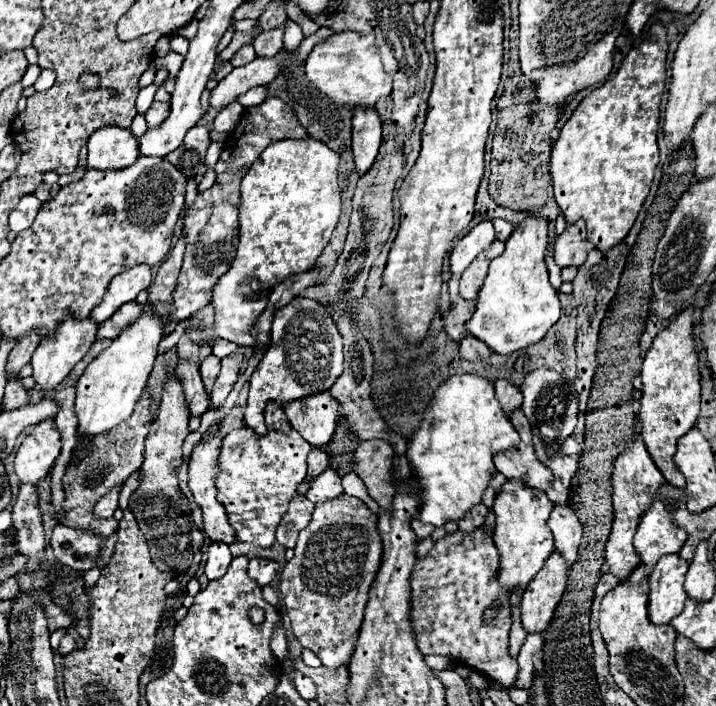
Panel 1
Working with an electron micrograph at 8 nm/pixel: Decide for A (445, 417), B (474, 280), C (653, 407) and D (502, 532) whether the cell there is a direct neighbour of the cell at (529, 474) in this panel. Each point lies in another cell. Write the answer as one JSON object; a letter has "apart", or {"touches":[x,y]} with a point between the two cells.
{"A":{"touches":[509,447]},"B":"apart","C":"apart","D":{"touches":[526,483]}}

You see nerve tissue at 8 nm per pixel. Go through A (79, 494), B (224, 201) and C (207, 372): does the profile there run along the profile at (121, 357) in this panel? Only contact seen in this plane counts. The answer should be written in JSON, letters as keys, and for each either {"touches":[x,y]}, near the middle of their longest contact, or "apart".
{"A":{"touches":[119,423]},"B":{"touches":[158,315]},"C":"apart"}

